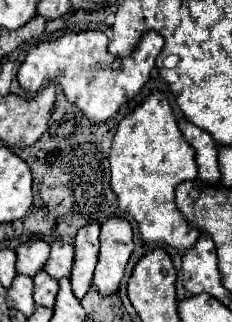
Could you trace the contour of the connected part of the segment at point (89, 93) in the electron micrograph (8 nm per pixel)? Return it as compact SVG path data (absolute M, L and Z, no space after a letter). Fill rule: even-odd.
M99 30L65 34L57 40L43 42L35 46L19 68L19 84L27 92L37 92L47 82L61 84L67 100L71 100L89 120L105 122L109 120L127 100L131 100L155 66L155 58L163 50L163 36L157 32L147 32L141 36L139 44L129 56L111 56L107 52L107 36Z

